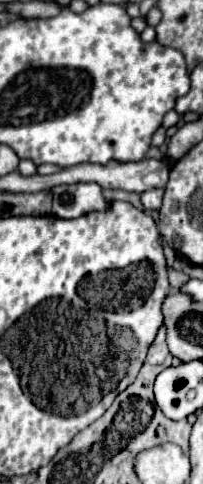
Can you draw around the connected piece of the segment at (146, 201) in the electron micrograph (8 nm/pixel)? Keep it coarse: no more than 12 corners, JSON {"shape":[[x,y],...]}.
{"shape":[[163,189],[141,193],[145,209],[159,211]]}

